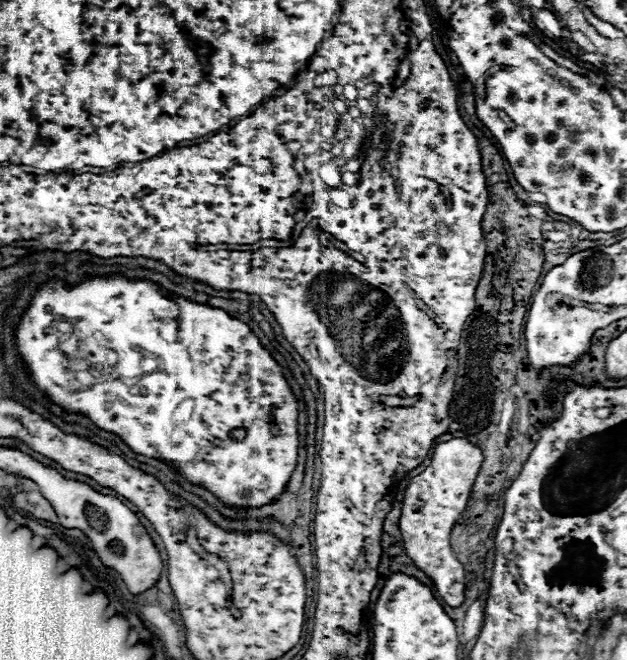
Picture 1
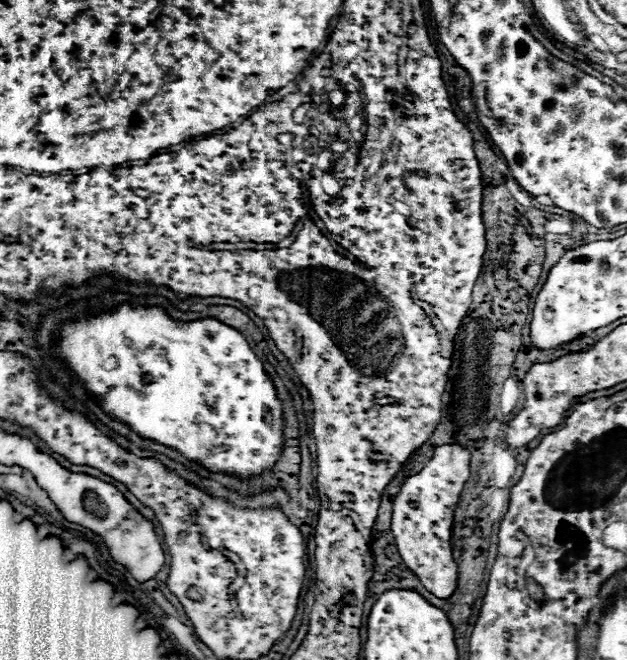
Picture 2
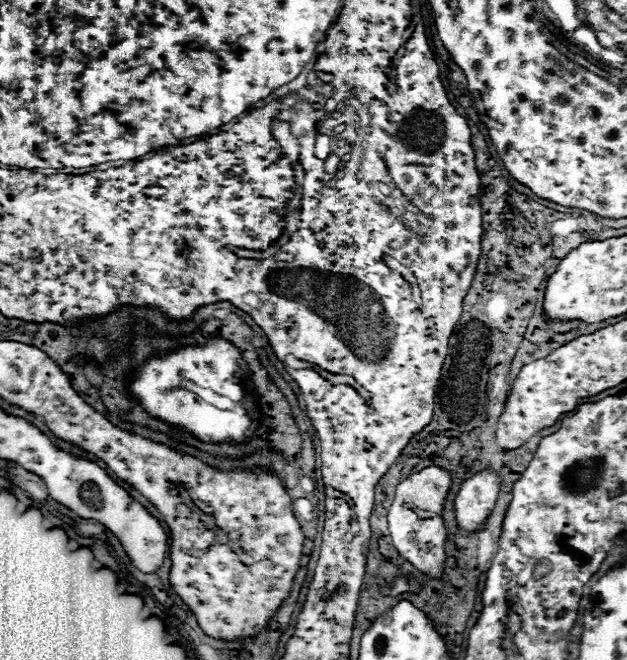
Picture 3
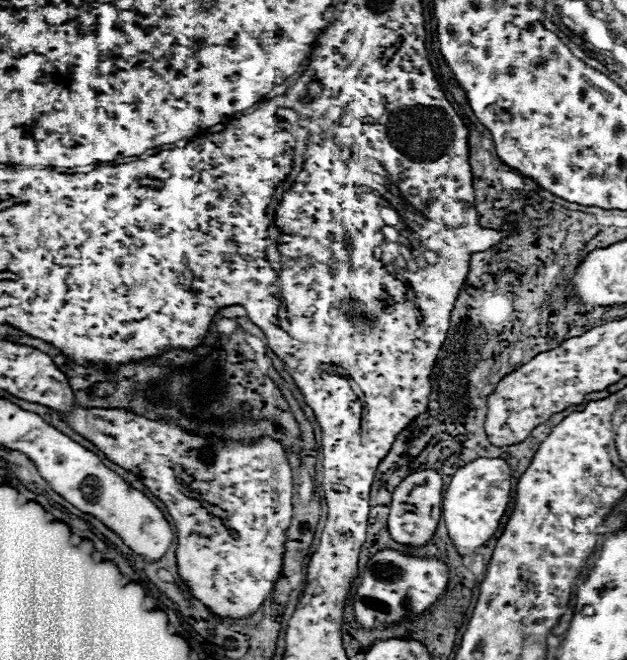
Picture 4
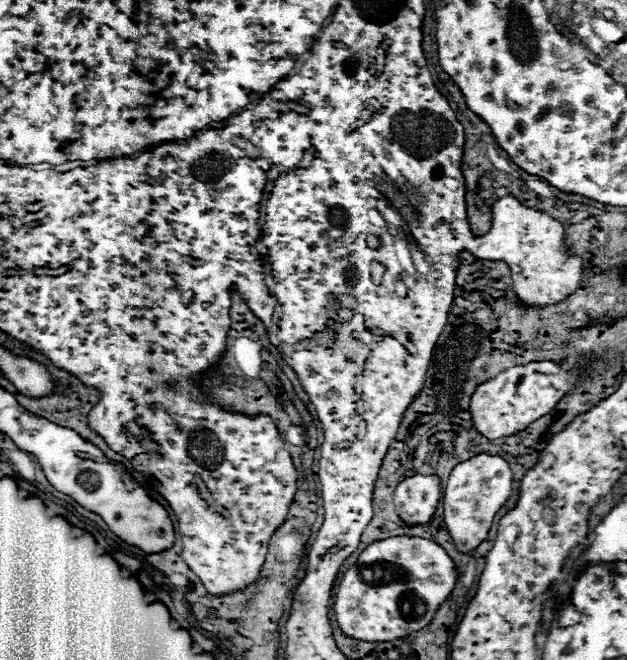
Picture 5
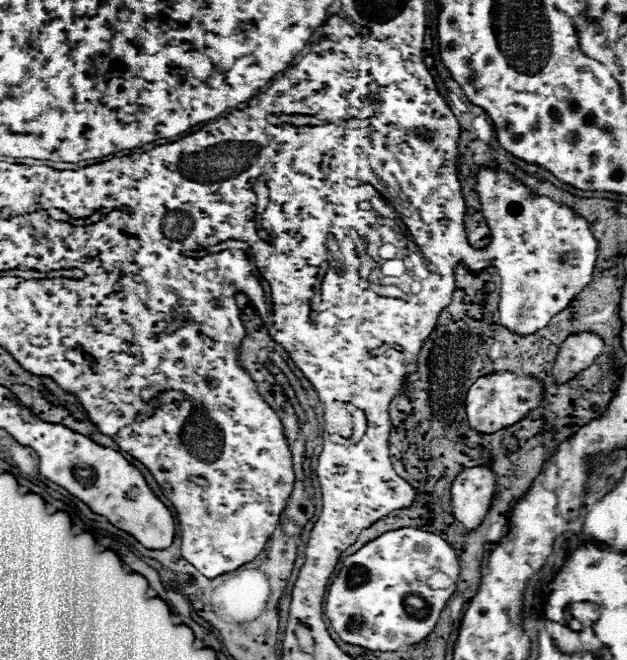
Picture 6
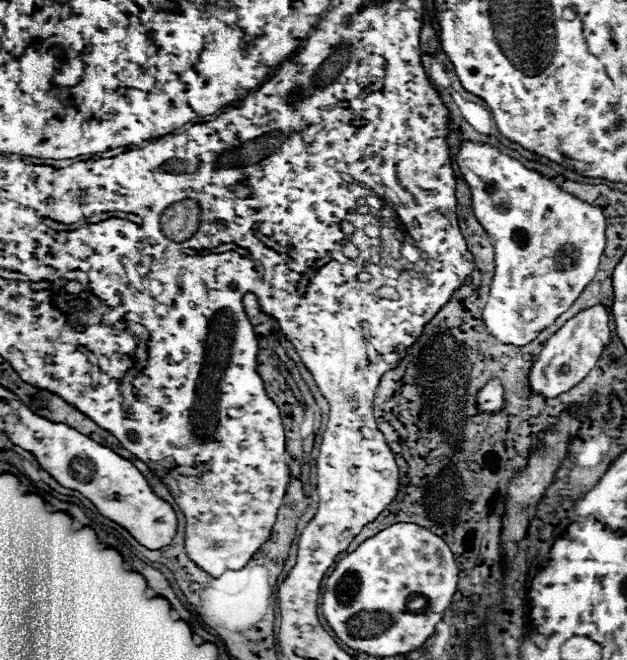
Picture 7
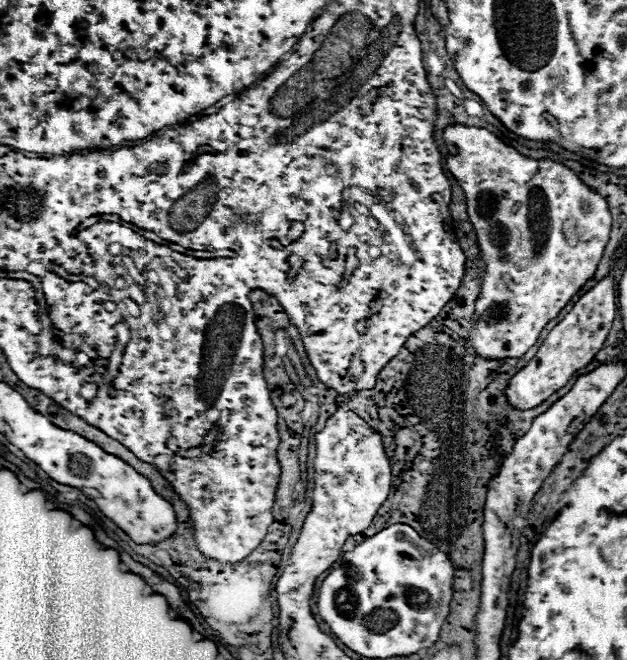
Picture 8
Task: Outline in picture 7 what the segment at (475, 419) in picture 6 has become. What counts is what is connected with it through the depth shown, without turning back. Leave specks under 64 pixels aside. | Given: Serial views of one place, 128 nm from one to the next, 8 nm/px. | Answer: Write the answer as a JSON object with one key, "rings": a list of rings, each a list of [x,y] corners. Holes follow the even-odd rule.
{"rings":[[[498,378],[486,382],[486,386],[478,392],[476,406],[480,412],[490,412],[490,414],[500,414],[504,410],[506,396],[504,396],[504,386]]]}

